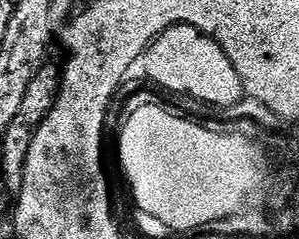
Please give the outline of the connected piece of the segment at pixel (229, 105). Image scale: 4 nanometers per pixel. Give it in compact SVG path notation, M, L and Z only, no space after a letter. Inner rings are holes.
M175 21L167 24L147 39L140 50L140 55L133 62L132 86L137 95L154 95L158 99L166 99L168 105L160 107L163 114L168 114L176 121L189 123L190 127L198 127L209 134L229 134L231 137L242 137L252 144L256 129L264 125L280 125L280 117L268 104L254 95L249 87L241 80L237 66L230 60L229 54L218 42L216 37L208 37L203 28L195 23Z

